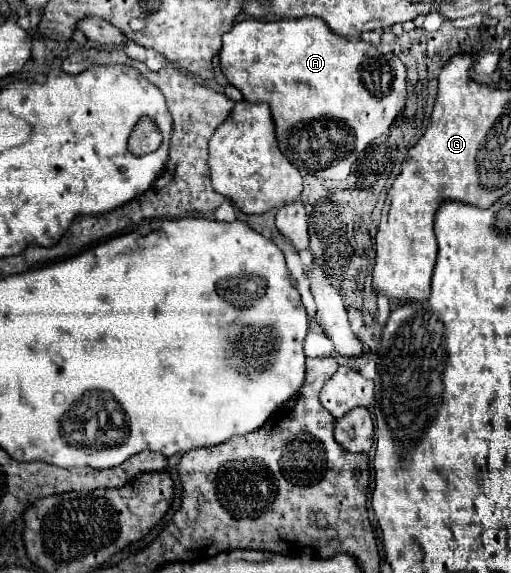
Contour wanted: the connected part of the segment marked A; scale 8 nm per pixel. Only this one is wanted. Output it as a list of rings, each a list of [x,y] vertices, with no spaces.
[[[315,16],[295,20],[243,20],[223,36],[219,68],[247,102],[267,102],[271,108],[275,136],[283,156],[299,172],[325,180],[345,180],[357,156],[367,144],[389,130],[407,100],[407,72],[395,54],[381,54],[373,44],[345,40]]]

